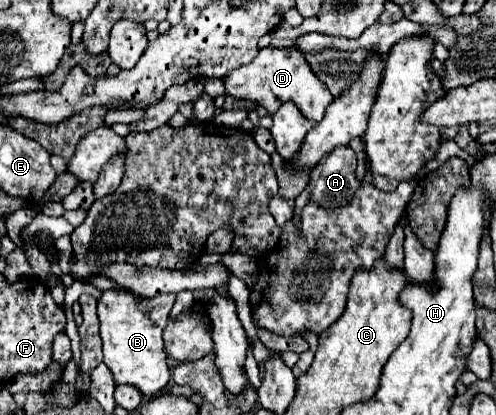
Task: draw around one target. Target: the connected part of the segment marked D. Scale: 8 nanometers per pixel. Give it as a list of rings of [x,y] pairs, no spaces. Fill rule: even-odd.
[[[290,47],[260,49],[248,65],[230,71],[230,75],[224,77],[224,85],[228,95],[256,101],[258,105],[264,105],[268,113],[276,113],[282,103],[294,101],[298,109],[312,121],[320,121],[326,107],[334,101],[330,91],[326,91],[326,87],[322,87],[322,81],[314,75],[314,71],[310,71],[310,65],[306,65],[304,55]]]

